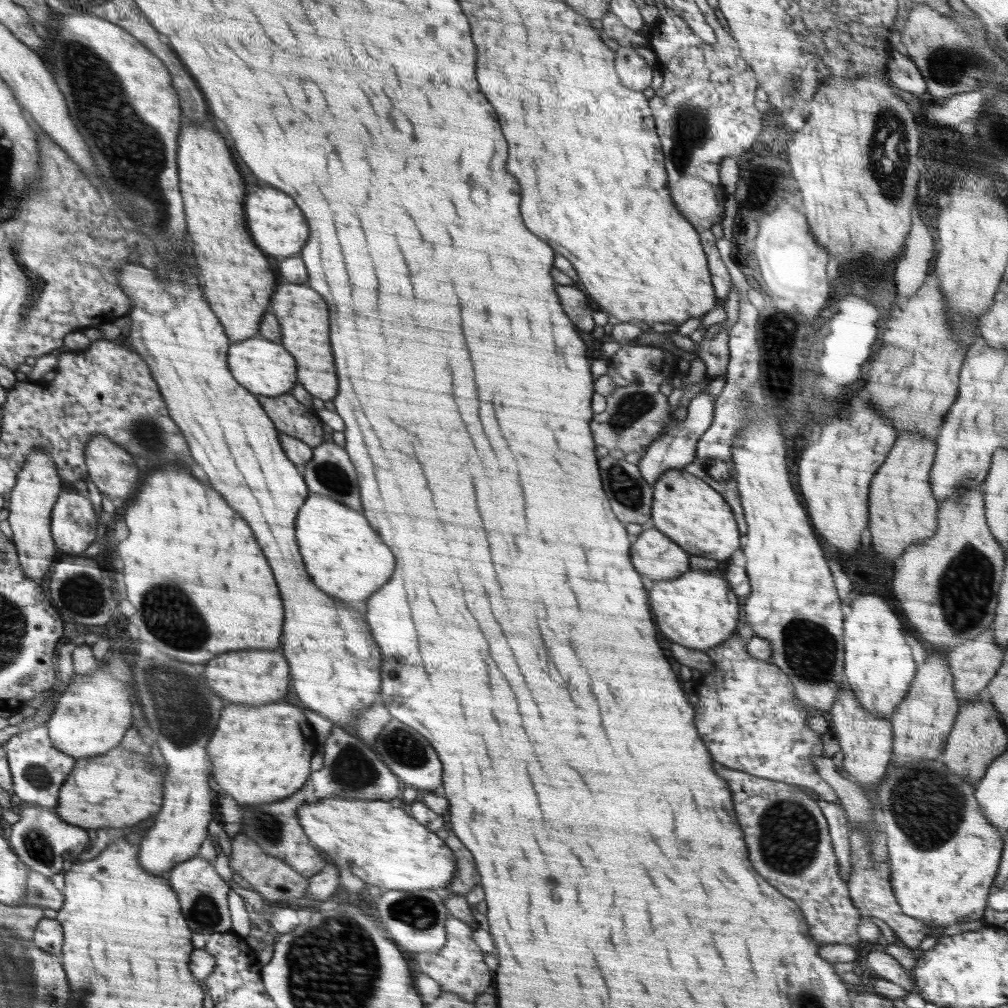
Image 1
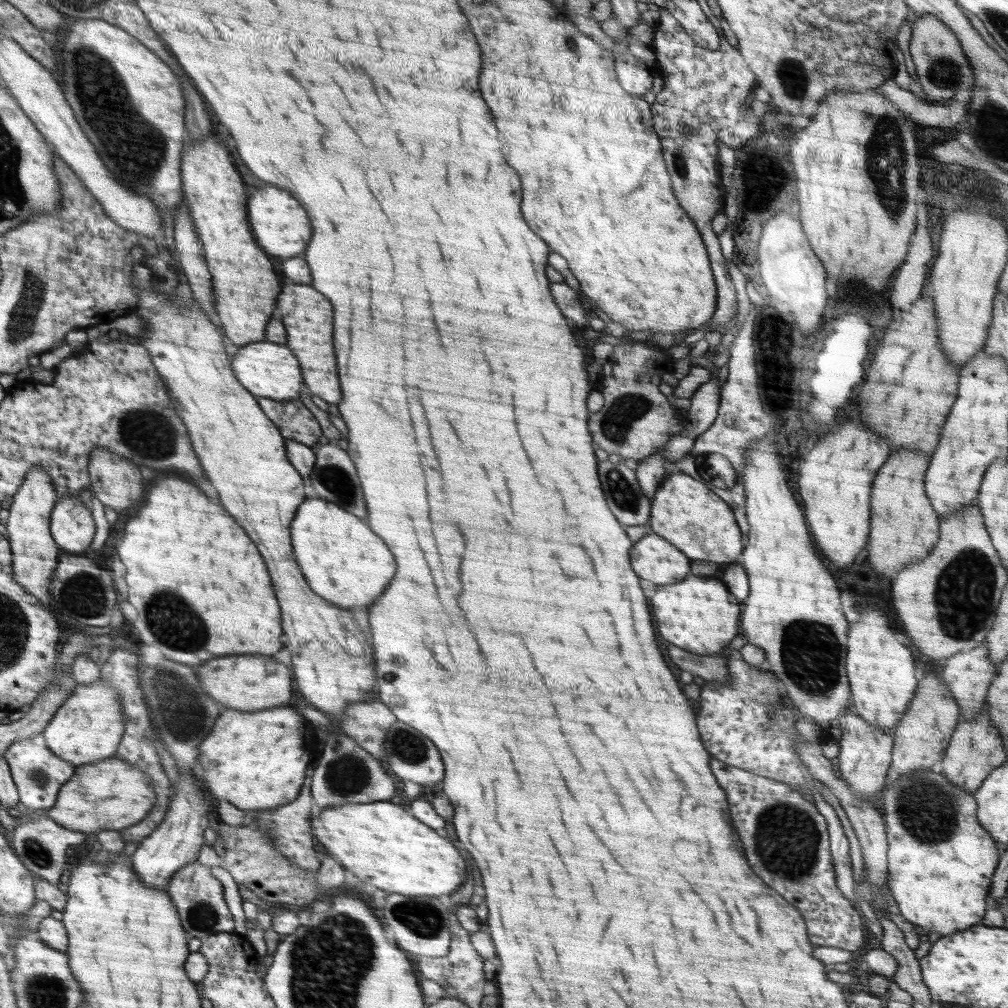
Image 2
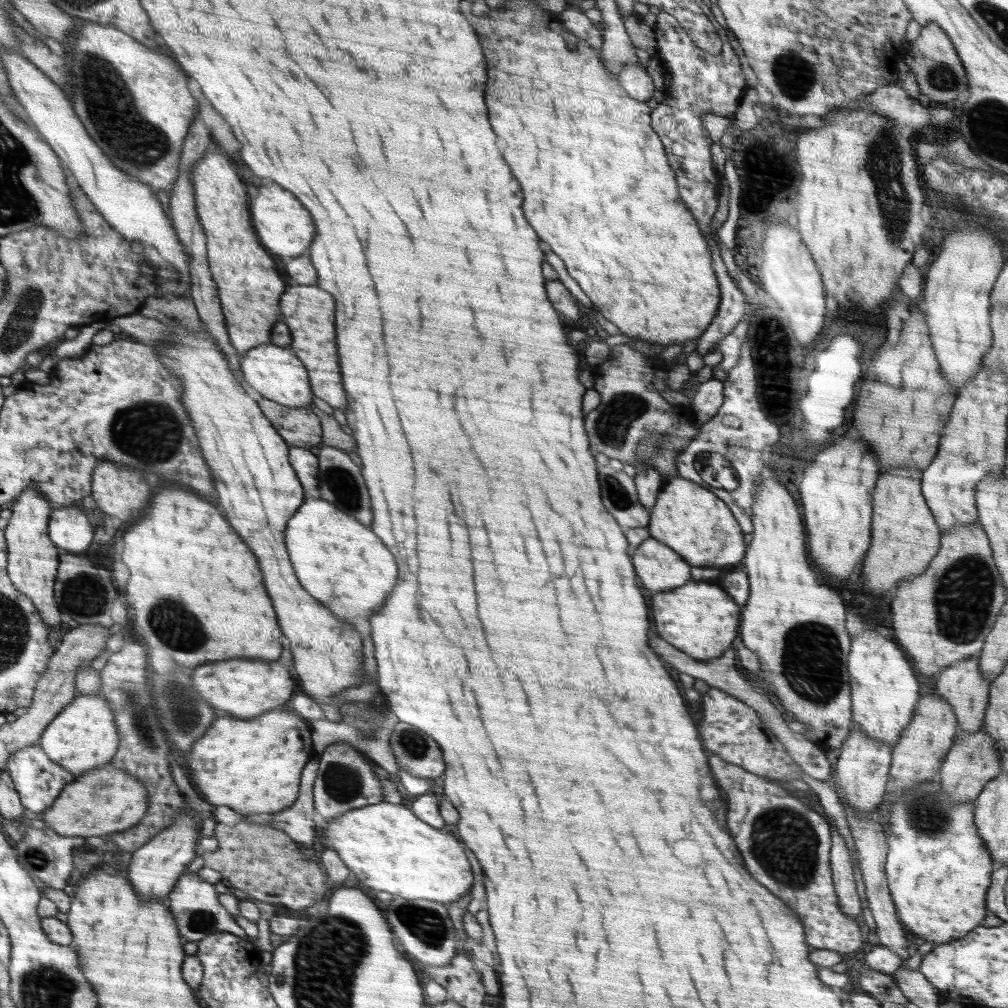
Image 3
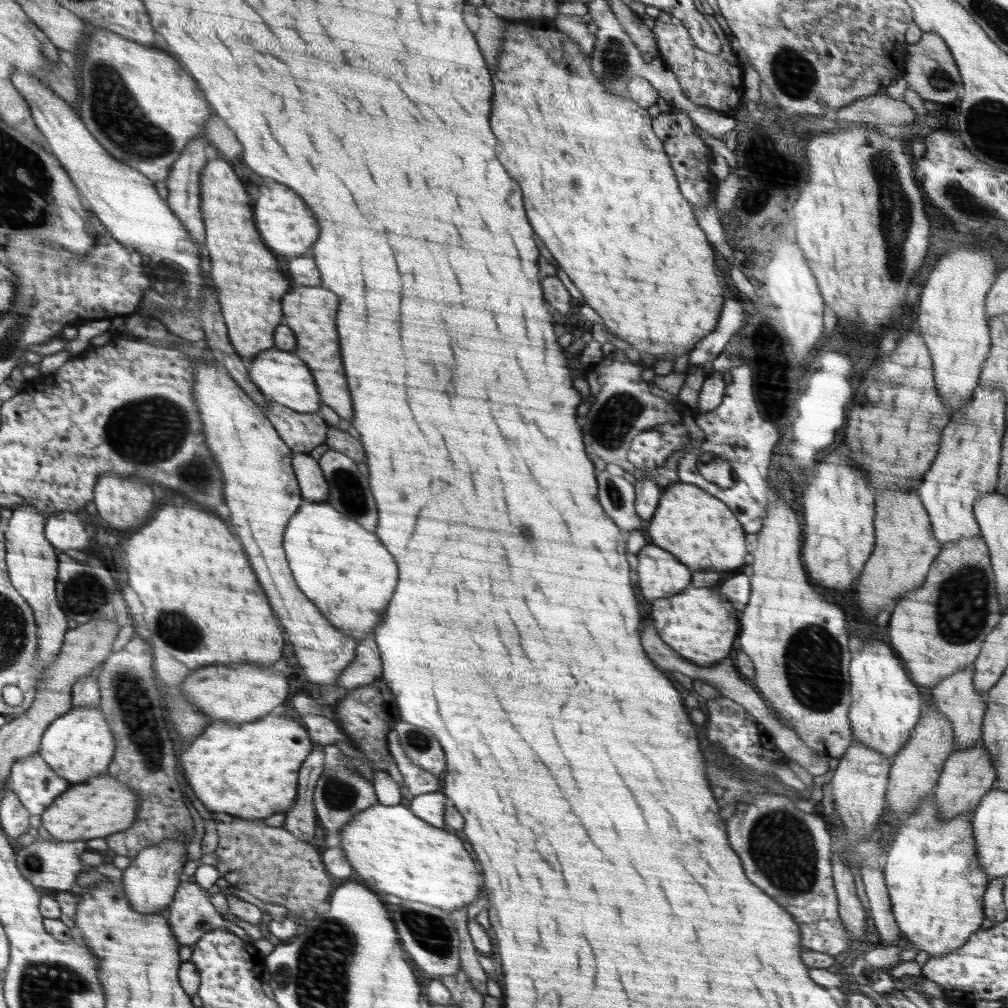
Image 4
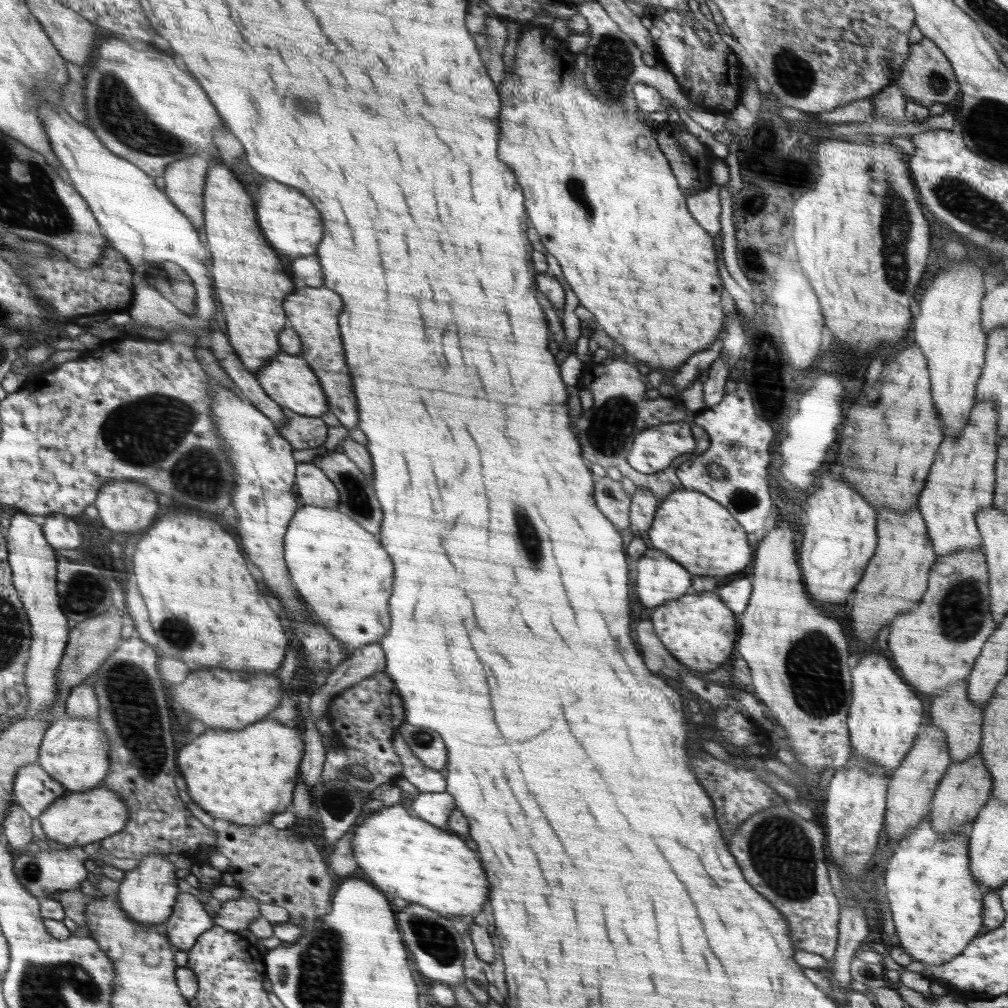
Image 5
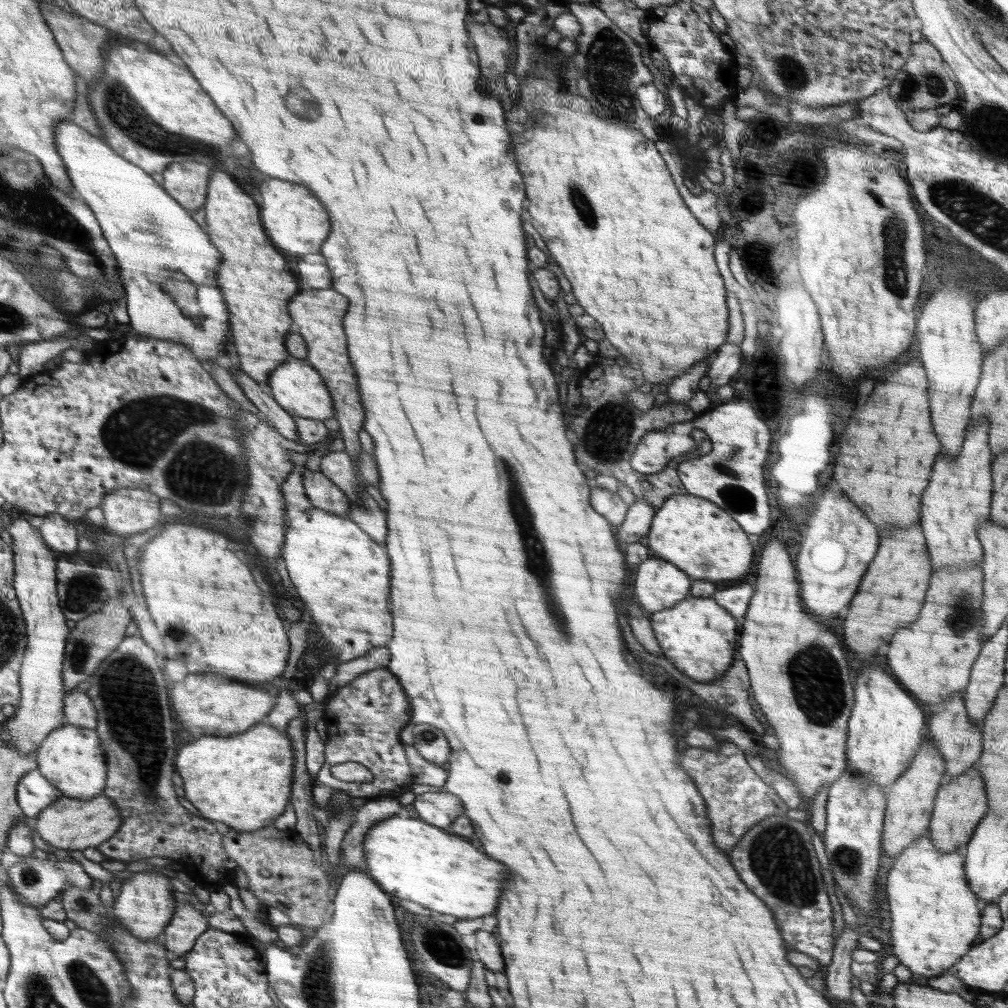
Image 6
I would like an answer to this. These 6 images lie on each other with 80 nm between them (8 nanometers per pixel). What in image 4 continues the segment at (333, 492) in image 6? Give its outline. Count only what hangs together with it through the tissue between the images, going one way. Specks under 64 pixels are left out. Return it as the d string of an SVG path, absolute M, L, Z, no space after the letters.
M293 453L293 468L300 485L301 496L307 502L327 502L330 489L319 462L310 453Z

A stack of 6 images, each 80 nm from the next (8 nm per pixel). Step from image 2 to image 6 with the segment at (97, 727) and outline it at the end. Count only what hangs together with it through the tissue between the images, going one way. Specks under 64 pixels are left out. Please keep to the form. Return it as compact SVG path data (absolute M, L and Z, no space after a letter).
M67 723L46 736L36 751L36 758L39 773L63 796L90 800L104 791L108 779L108 761L95 729Z

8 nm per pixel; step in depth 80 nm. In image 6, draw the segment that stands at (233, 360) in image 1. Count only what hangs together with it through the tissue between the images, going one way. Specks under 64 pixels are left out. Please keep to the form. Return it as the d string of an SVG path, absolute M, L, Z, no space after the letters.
M288 356L281 366L271 372L265 389L274 397L274 401L292 416L322 421L335 416L334 400L321 373L304 359Z

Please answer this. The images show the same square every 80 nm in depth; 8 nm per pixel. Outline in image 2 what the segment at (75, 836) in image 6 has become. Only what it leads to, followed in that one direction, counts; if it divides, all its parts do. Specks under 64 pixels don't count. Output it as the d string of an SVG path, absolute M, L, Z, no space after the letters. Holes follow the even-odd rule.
M115 754L98 762L76 766L72 778L61 786L57 801L45 812L68 830L90 833L100 830L121 831L140 823L156 806L156 790L152 782L145 772ZM92 792L96 792L94 796L100 798L94 800Z

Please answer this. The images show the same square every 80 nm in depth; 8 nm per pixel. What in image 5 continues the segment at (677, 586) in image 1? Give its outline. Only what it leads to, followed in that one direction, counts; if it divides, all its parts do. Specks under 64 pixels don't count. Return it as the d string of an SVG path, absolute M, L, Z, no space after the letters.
M686 594L678 600L658 606L650 618L658 638L668 648L668 652L692 672L710 674L722 667L722 664L728 664L726 660L732 654L738 630L734 614L724 606L724 602L716 594Z

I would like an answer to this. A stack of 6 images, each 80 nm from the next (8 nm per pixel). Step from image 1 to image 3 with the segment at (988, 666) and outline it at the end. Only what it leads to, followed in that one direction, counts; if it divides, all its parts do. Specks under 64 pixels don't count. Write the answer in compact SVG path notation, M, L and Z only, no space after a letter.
M978 655L951 664L941 672L933 684L937 695L953 708L953 713L957 718L958 732L970 734L984 726L986 707L989 706L991 682L986 680L986 677L982 677Z

